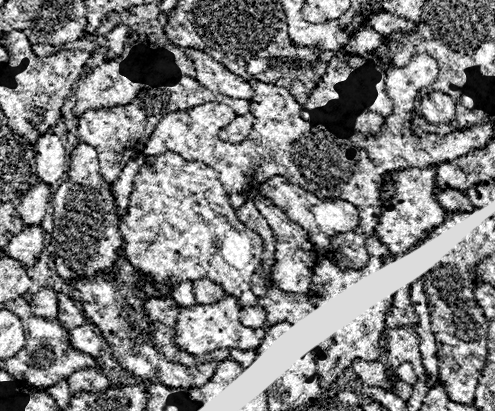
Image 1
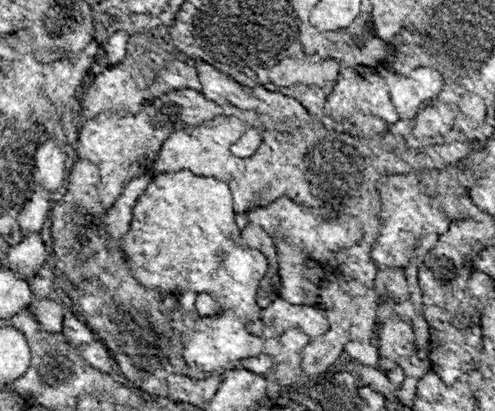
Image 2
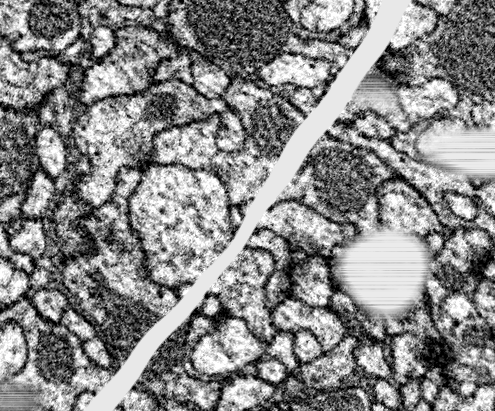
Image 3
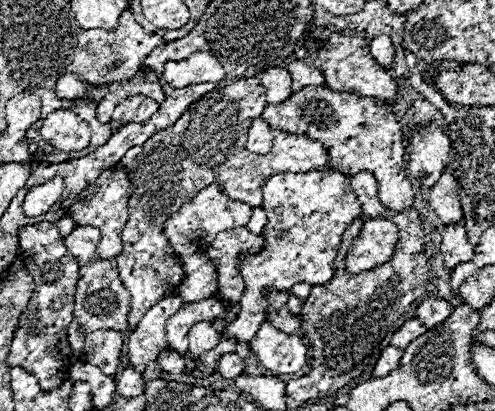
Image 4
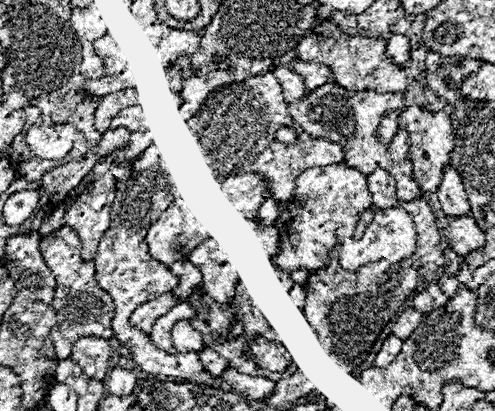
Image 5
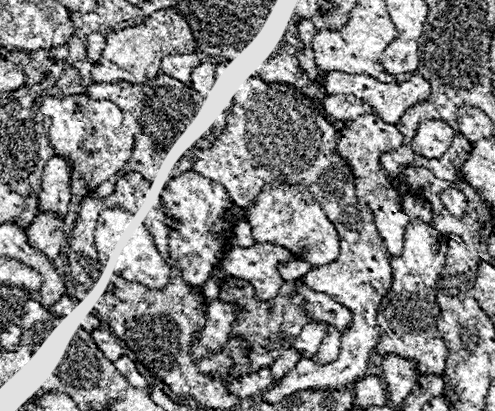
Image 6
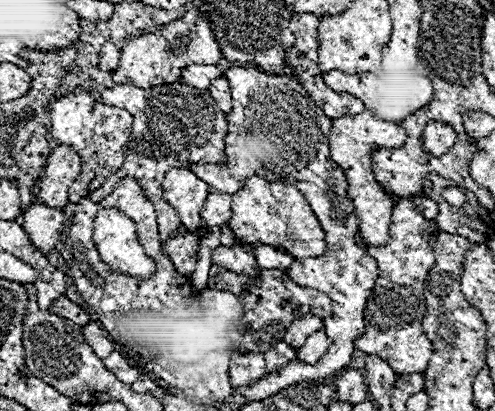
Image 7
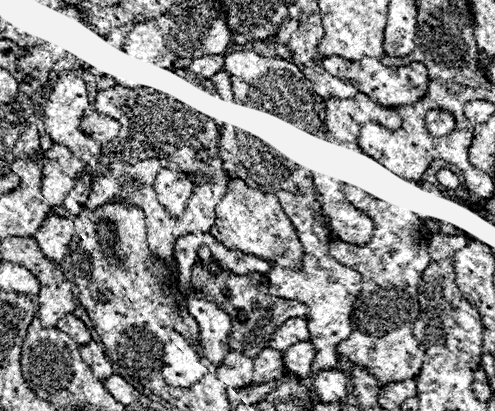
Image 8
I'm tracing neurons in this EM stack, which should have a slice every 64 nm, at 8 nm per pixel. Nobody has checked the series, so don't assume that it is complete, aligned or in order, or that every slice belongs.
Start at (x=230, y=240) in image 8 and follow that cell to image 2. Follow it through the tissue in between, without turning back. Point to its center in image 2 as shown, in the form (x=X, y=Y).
(x=307, y=232)

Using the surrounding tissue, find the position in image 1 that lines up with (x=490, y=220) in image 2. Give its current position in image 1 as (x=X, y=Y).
(x=492, y=224)

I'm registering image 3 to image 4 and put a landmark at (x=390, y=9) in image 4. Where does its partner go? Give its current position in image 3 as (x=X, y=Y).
(x=91, y=0)

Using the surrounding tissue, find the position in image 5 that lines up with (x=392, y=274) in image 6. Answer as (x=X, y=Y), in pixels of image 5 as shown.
(x=94, y=274)

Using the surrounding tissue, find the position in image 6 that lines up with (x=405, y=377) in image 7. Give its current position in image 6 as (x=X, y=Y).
(x=422, y=386)

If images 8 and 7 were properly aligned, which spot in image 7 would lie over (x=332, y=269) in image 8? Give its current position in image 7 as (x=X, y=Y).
(x=348, y=260)

